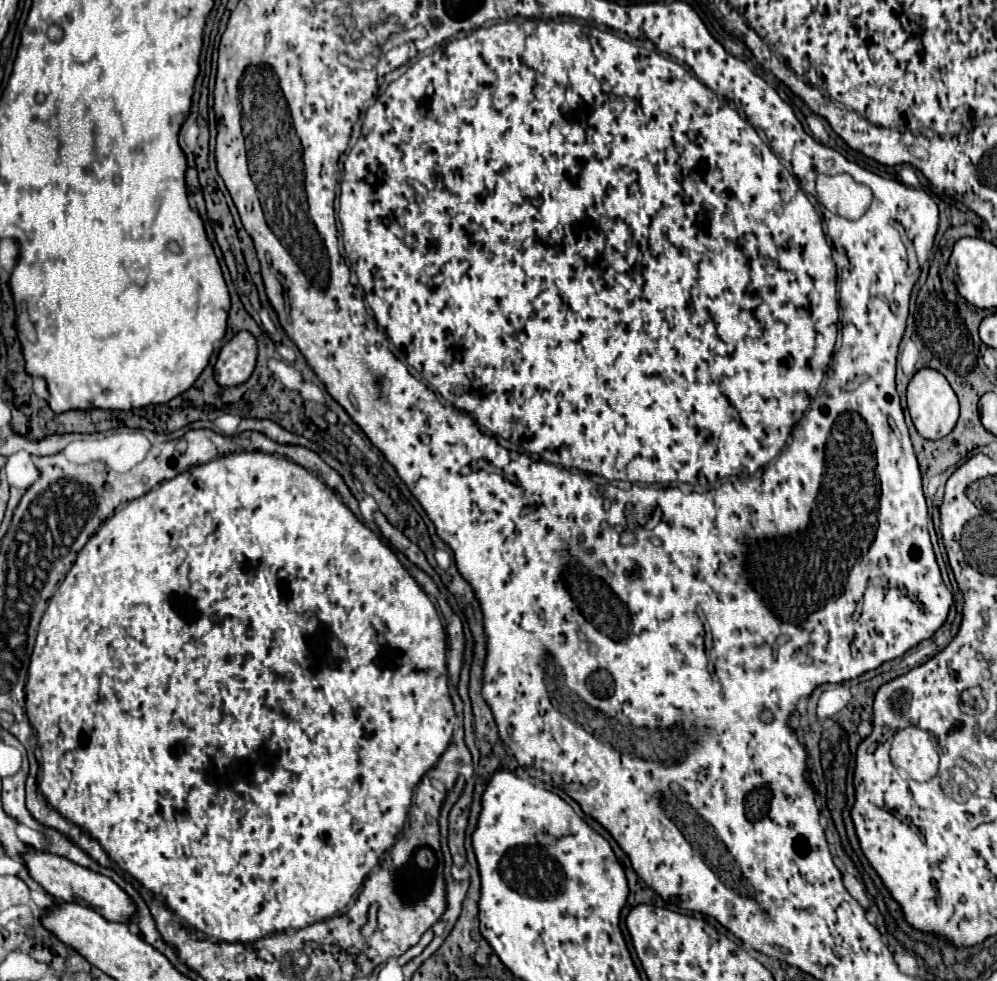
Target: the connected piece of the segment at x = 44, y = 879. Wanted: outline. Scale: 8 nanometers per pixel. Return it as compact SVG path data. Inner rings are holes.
M28 848L28 852L24 852L22 858L26 862L30 878L36 880L56 900L76 902L80 906L88 906L88 908L96 910L98 914L102 914L106 920L114 920L114 922L118 922L118 920L124 922L134 914L134 902L110 878L106 878L98 872L92 872L84 866L78 866L78 864L70 862L68 858L62 858L62 856L56 856L50 852L42 852L36 848Z

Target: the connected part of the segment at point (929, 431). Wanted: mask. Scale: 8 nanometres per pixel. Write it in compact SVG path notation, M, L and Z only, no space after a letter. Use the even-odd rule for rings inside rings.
M922 368L920 372L914 374L914 378L908 384L908 412L912 416L912 422L918 430L918 434L926 440L940 440L946 434L952 432L952 428L956 426L958 420L958 398L954 394L954 390L950 388L948 380L932 370L932 368Z

